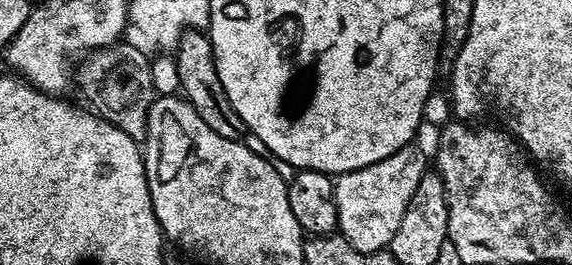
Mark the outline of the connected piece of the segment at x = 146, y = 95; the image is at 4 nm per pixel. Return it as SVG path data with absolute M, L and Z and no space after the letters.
M125 40L91 53L89 58L90 62L78 70L78 86L90 97L89 105L107 122L128 132L128 136L135 140L145 139L148 112L156 97L151 59L139 49L130 47Z

